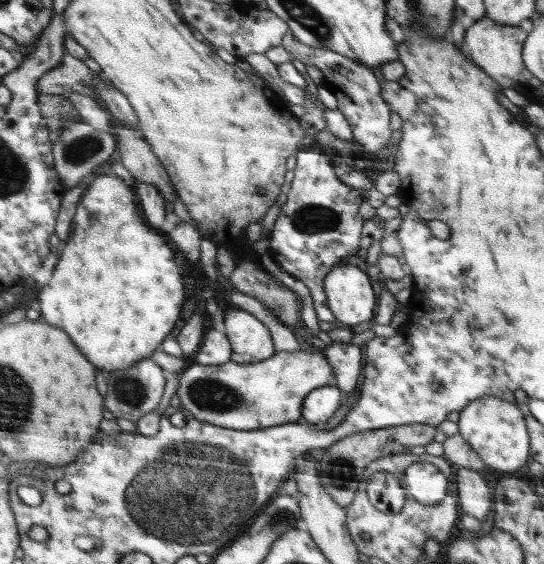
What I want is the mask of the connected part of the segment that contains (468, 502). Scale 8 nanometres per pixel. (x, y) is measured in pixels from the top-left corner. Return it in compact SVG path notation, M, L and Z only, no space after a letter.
M467 467L459 468L456 473L459 484L460 506L466 515L483 521L483 517L491 511L491 493L489 485L477 471Z

